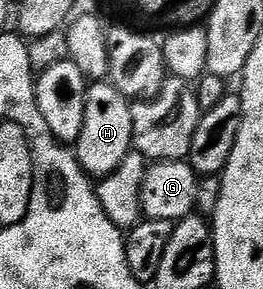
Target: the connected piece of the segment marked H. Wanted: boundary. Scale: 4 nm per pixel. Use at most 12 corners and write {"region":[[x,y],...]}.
{"region":[[108,80],[85,91],[77,163],[107,177],[133,149],[130,99]]}

